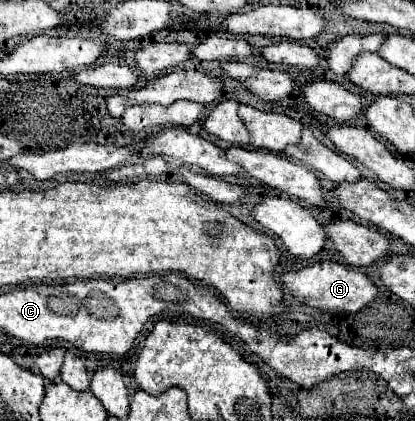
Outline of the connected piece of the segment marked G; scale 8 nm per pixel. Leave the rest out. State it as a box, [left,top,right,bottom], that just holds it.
[283,261,379,313]

